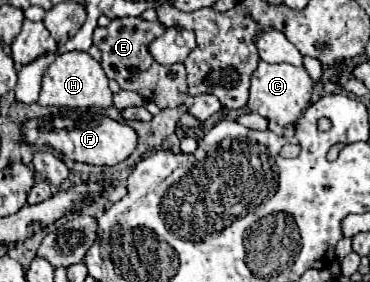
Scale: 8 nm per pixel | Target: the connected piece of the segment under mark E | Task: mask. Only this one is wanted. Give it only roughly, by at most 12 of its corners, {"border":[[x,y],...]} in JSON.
{"border":[[140,16],[94,30],[104,72],[158,108],[186,104],[184,64],[148,44],[164,26]]}

